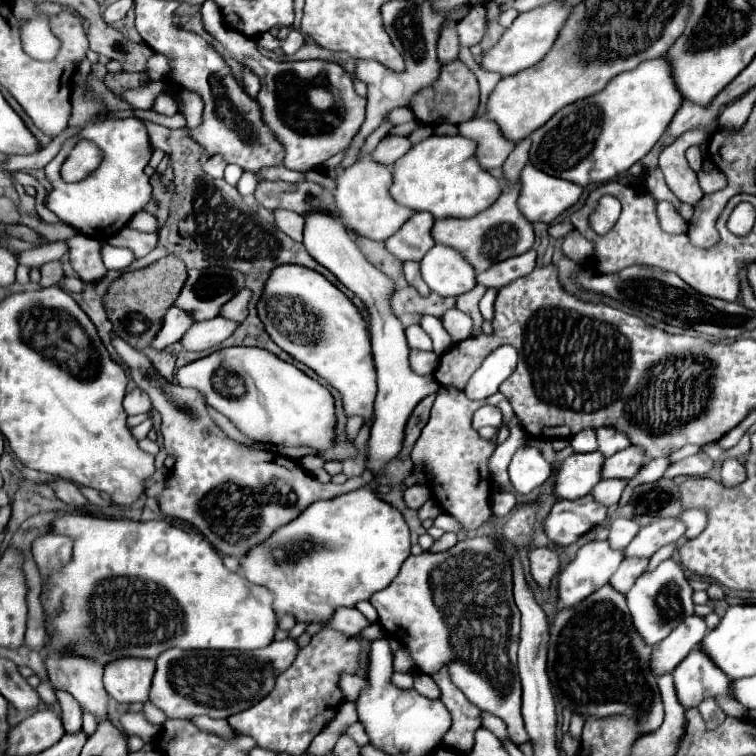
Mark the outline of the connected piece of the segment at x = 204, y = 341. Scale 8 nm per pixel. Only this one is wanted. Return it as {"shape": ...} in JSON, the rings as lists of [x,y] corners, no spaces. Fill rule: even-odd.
{"shape":[[[221,316],[205,322],[193,322],[193,326],[185,332],[185,338],[181,338],[179,344],[189,352],[209,350],[229,338],[237,326],[237,322],[225,320]]]}

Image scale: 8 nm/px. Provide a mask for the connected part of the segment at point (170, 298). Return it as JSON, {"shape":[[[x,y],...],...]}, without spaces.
{"shape":[[[177,256],[161,258],[151,266],[135,272],[123,272],[119,278],[111,282],[107,294],[103,296],[103,306],[107,318],[113,324],[113,332],[121,336],[135,350],[147,348],[153,336],[157,334],[157,330],[161,328],[161,320],[165,312],[175,302],[185,280],[187,280],[187,268]]]}

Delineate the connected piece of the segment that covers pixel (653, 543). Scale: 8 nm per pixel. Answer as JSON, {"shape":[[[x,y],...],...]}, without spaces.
{"shape":[[[663,518],[637,532],[637,538],[623,550],[625,558],[651,558],[661,546],[677,542],[685,532],[685,526],[677,518]]]}

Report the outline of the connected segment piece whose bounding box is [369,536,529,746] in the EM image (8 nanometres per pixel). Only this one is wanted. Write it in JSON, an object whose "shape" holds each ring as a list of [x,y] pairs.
{"shape":[[[475,536],[467,538],[447,552],[431,554],[423,552],[419,556],[409,556],[397,578],[373,598],[369,598],[373,608],[379,614],[381,626],[399,634],[405,632],[405,646],[415,668],[423,674],[437,674],[443,666],[447,666],[451,682],[481,710],[487,710],[499,716],[507,724],[509,738],[519,746],[529,740],[523,718],[521,718],[521,682],[517,674],[517,642],[519,642],[519,610],[513,602],[513,582],[511,582],[511,566],[507,556],[497,550],[497,546],[485,538]]]}

